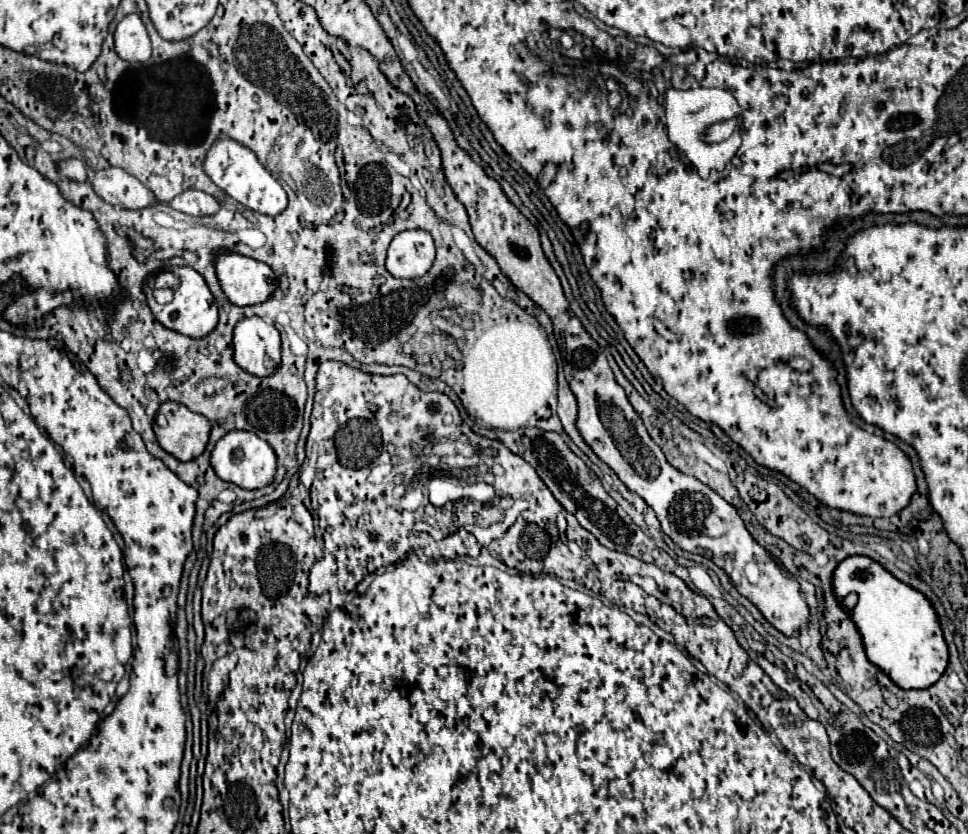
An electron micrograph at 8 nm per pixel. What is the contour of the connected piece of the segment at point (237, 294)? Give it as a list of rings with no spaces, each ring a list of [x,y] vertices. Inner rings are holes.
[[[215,251],[215,271],[223,293],[233,305],[257,305],[277,289],[277,277],[269,265],[235,251]]]

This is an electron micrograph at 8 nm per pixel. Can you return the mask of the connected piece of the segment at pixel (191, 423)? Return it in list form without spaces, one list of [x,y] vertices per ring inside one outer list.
[[[175,401],[161,403],[157,414],[167,419],[167,427],[157,427],[155,421],[153,425],[157,441],[167,453],[179,461],[191,461],[205,451],[211,431],[209,419]]]

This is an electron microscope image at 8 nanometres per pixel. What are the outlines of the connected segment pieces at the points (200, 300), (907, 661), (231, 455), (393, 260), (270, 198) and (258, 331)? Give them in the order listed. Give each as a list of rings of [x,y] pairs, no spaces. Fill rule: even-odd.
[[[173,267],[173,271],[159,271],[153,275],[153,287],[147,287],[145,285],[145,293],[147,293],[147,305],[151,307],[151,313],[155,315],[155,319],[165,325],[167,329],[173,329],[173,331],[179,331],[183,335],[189,335],[189,337],[205,337],[209,335],[219,317],[217,317],[217,301],[213,297],[213,293],[209,291],[205,279],[191,267]],[[151,289],[173,289],[175,297],[169,305],[159,305],[153,295],[151,295]]]
[[[853,555],[841,561],[833,571],[831,583],[835,599],[855,623],[863,639],[867,659],[889,675],[895,685],[901,689],[927,689],[943,675],[949,663],[947,643],[943,639],[939,619],[923,593],[901,583],[877,561],[863,555]],[[849,593],[859,595],[853,609],[843,605],[843,599]]]
[[[229,431],[217,441],[211,453],[211,467],[215,469],[217,477],[235,483],[241,489],[259,489],[269,485],[275,477],[275,461],[277,457],[271,445],[267,445],[267,441],[249,431]]]
[[[423,229],[403,231],[393,237],[385,267],[397,279],[423,277],[435,261],[435,243],[431,233]]]
[[[229,137],[217,139],[213,143],[205,159],[205,171],[229,197],[233,197],[235,201],[257,213],[279,215],[287,207],[287,193],[277,183],[277,179],[273,179],[271,173],[267,173],[263,165],[259,165],[259,159],[247,147],[239,145],[237,141],[231,141]]]
[[[261,317],[241,319],[233,329],[233,359],[251,375],[271,375],[281,365],[281,339],[275,325]]]

